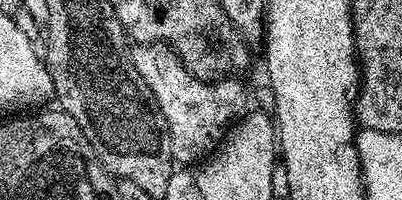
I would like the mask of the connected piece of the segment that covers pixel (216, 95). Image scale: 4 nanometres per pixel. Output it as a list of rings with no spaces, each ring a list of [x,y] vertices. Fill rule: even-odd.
[[[146,44],[134,49],[131,59],[135,70],[143,74],[169,128],[174,161],[181,166],[192,166],[206,159],[221,143],[226,129],[246,111],[244,86],[237,80],[229,80],[233,78],[202,82],[166,45]]]

